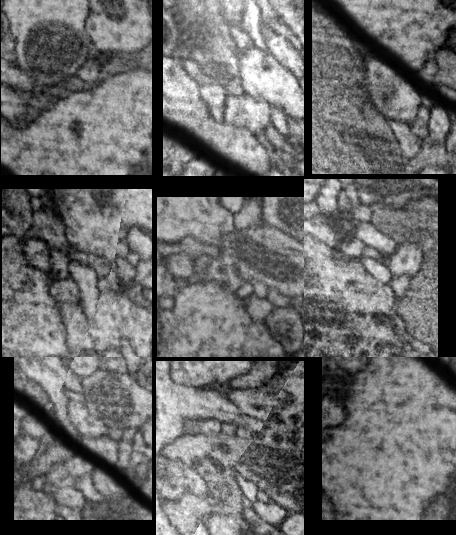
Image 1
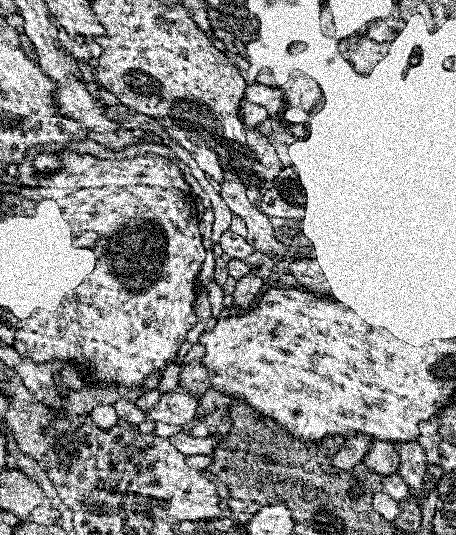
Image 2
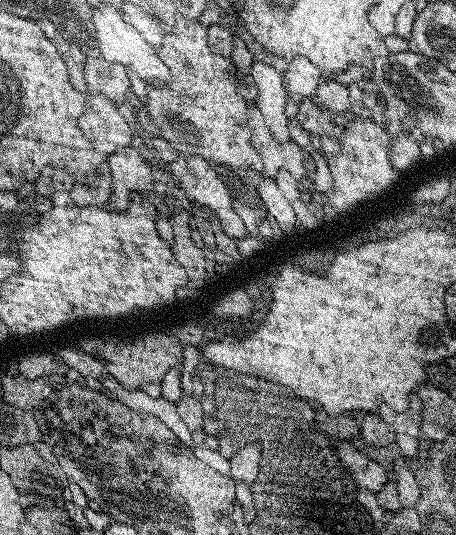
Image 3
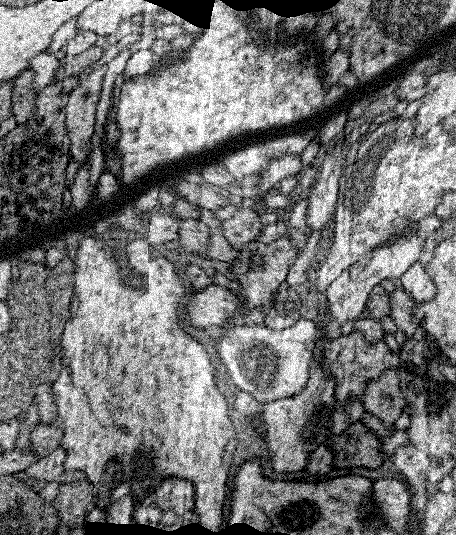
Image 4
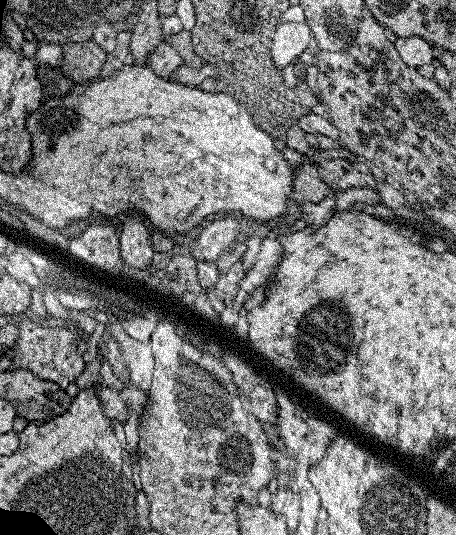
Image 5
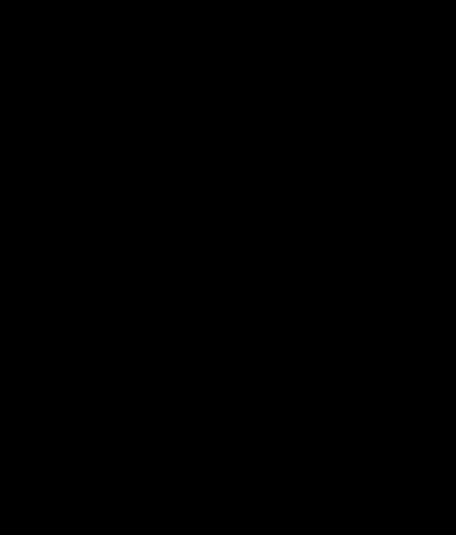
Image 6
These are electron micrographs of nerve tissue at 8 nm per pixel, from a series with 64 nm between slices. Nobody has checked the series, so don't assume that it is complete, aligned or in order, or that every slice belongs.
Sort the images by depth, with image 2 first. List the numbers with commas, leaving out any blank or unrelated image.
2, 5, 4, 3, 1

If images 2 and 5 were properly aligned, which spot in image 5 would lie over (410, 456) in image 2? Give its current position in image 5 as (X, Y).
(144, 53)

